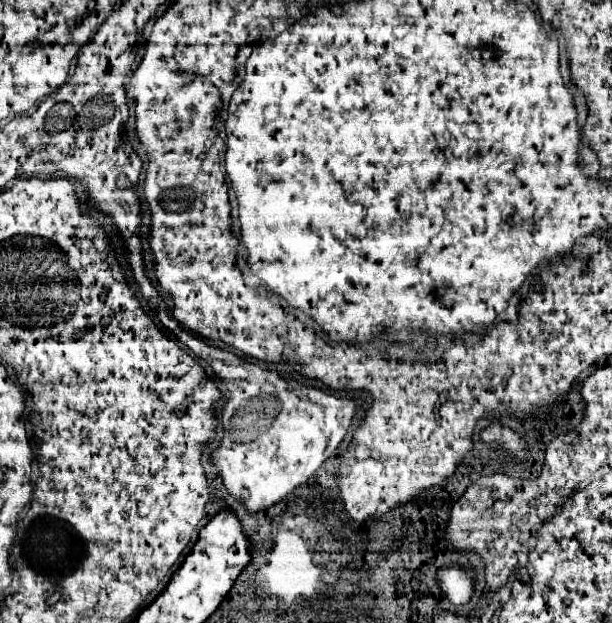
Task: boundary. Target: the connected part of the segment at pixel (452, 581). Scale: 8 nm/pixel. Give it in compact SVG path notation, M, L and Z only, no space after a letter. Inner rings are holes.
M453 565L453 567L441 567L437 571L437 579L441 583L443 593L451 599L455 607L467 605L473 595L473 577L467 575L465 569Z

